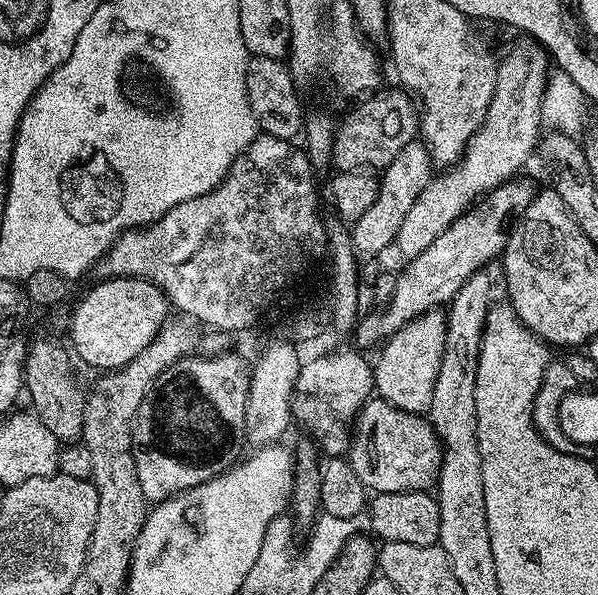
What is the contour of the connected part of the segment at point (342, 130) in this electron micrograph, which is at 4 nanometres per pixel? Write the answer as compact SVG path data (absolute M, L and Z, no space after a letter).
M378 89L362 97L357 106L336 127L333 136L332 165L345 170L368 168L380 172L399 155L403 146L419 134L419 106L404 89Z

